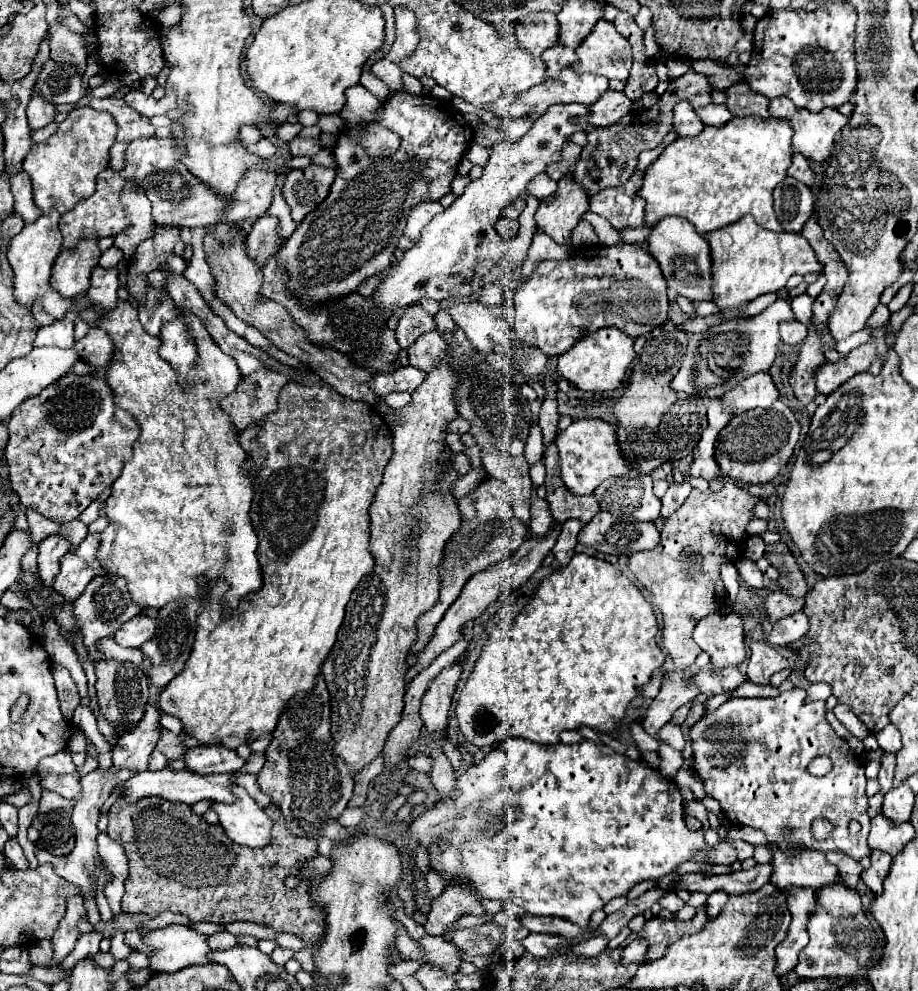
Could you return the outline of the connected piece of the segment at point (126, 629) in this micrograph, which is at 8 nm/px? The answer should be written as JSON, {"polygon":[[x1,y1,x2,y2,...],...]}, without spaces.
{"polygon":[[137,615,115,633,115,641,121,647,141,647,143,643,153,639,153,633,155,621,147,615]]}

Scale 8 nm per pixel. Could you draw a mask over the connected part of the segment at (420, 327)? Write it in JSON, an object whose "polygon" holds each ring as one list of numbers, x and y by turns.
{"polygon":[[411,305,411,307,405,309,403,317,399,319,395,337,397,337,397,343,403,349,407,349,417,341,417,337,421,337,421,335,425,335,425,333,429,333,433,329,435,329,433,315,429,315,419,305]]}

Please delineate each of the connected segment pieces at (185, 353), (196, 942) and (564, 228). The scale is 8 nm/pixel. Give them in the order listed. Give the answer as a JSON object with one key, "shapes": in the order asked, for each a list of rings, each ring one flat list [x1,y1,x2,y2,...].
{"shapes":[[[169,321,161,327,161,357,171,363,179,375,179,383,185,385,185,377,195,361,195,343,191,341,183,321]],[[183,925,153,929,141,937,145,947,151,949,149,969,157,973,175,973,189,965,209,963,211,949,205,939,205,935]],[[569,173,565,175,565,179,557,183,557,191,539,203,535,221,537,221,537,227,545,231,555,243,567,243,567,239,571,237,571,229,579,223,579,217,585,211,589,211,589,195,585,195,585,187,581,187,579,183,573,183,573,173]]]}

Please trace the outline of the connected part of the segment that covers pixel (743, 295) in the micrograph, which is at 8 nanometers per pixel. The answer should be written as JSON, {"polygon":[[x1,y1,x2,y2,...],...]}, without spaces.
{"polygon":[[749,215,729,227,711,231,707,243,711,247,713,263,711,297,721,311,743,309,759,295,777,293,785,287,791,275,819,273,823,269,805,237,799,233,773,233,761,229]]}

